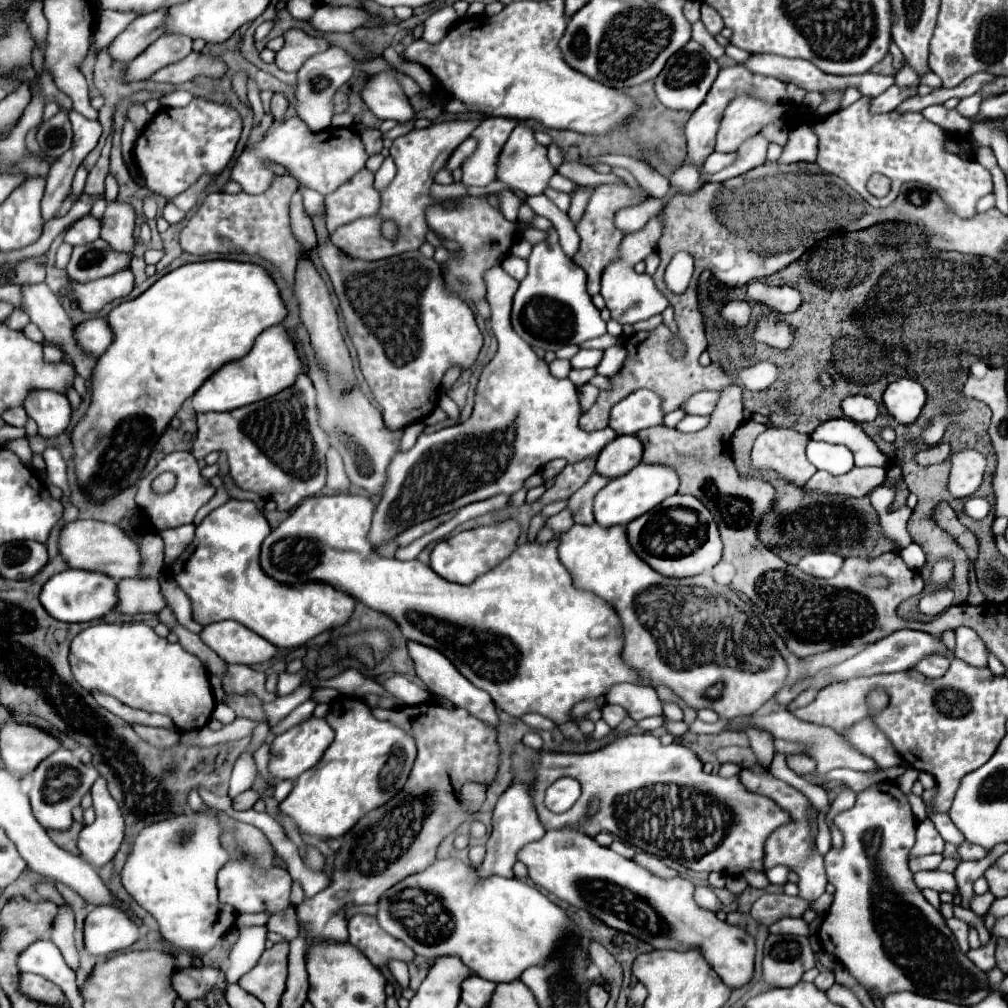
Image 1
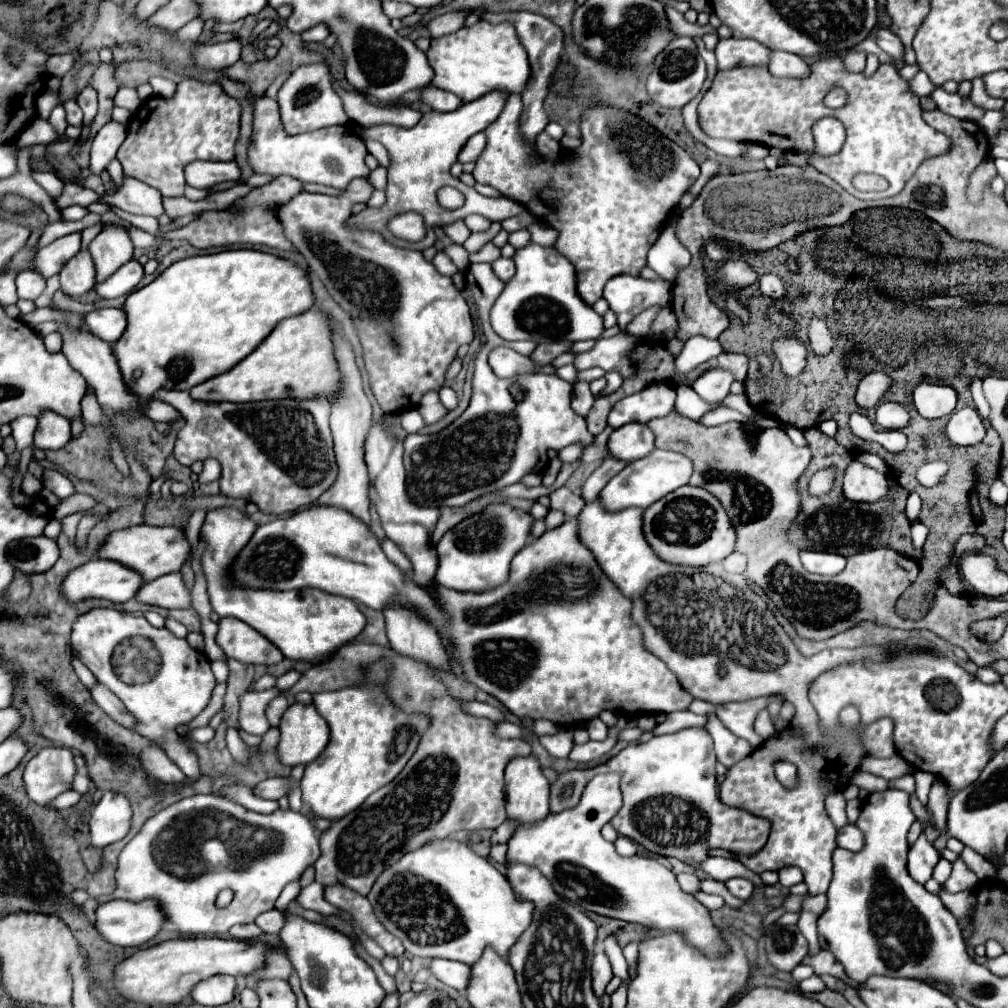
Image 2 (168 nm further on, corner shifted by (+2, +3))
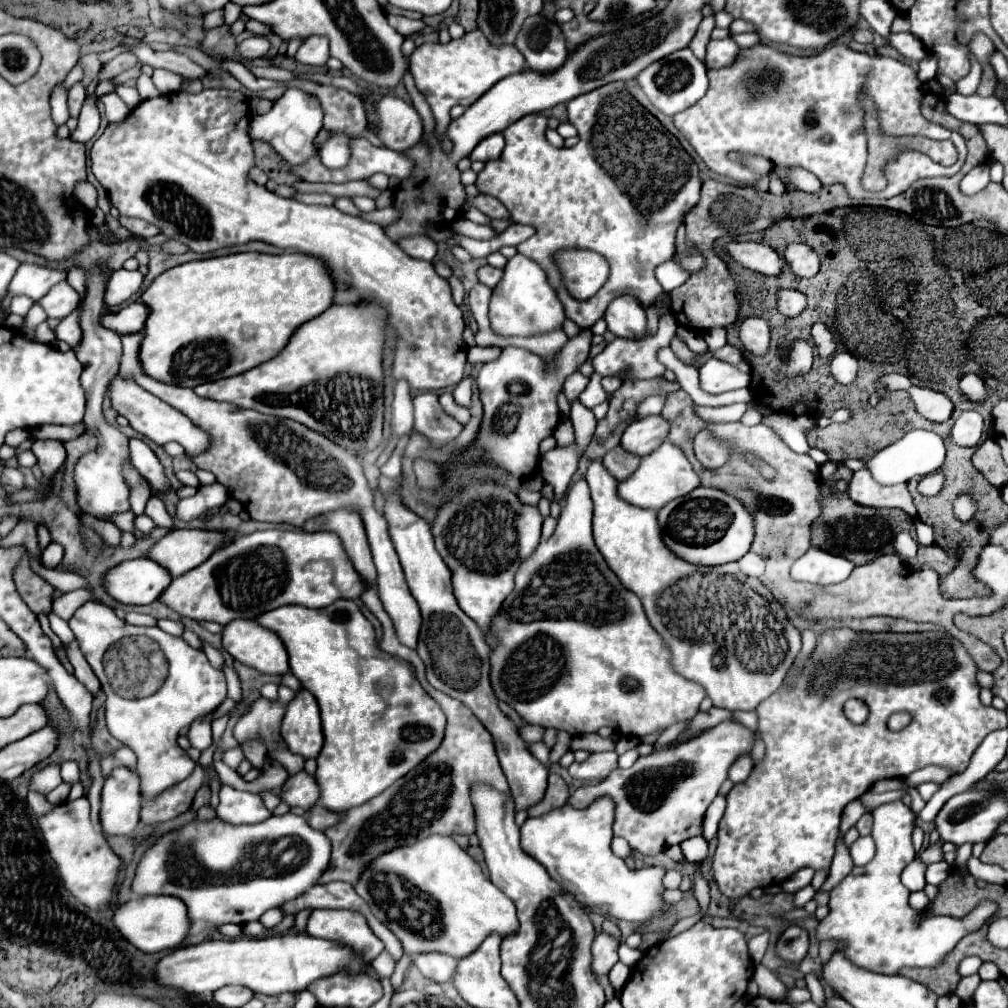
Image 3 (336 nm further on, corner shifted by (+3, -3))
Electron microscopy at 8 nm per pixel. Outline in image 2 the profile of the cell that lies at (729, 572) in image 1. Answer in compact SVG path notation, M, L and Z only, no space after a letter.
M732 552L724 562L722 562L724 570L730 572L730 574L742 574L744 568L746 568L746 556L744 554L738 554L738 552Z

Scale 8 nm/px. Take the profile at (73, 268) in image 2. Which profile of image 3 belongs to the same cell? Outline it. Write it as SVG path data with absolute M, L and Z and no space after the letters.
M63 280L59 284L55 284L41 300L41 308L47 312L49 318L57 318L63 320L65 316L69 316L79 302L79 294Z

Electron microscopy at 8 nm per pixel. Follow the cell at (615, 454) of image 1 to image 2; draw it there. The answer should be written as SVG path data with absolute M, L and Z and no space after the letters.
M626 424L612 432L608 440L610 456L622 462L634 462L654 450L654 434L646 424Z

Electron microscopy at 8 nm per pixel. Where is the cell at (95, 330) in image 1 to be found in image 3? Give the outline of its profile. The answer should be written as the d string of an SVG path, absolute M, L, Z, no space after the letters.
M135 302L119 312L105 314L101 318L101 324L117 334L133 334L143 330L147 316L149 316L149 308L143 302Z

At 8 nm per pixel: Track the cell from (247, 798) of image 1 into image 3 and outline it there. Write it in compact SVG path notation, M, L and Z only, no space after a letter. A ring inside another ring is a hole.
M301 770L281 786L281 800L287 802L289 806L301 806L303 810L309 810L309 806L313 806L319 800L319 792L321 790L315 778L305 770ZM313 784L315 784L315 792L313 792Z

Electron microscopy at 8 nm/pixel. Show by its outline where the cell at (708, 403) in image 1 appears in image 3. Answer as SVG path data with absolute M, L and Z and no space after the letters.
M709 358L705 366L699 370L701 378L701 388L709 394L721 394L727 390L737 390L745 388L751 382L751 376L741 372L737 366L719 360L719 358Z

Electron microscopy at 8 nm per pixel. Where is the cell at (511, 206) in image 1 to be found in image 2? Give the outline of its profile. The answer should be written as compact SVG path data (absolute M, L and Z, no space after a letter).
M492 222L487 231L471 233L463 246L469 254L474 253L480 250L488 241L492 240L501 229L500 222Z

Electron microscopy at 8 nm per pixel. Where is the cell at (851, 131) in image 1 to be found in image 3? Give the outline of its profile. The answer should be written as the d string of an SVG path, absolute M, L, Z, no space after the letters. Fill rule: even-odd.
M759 42L753 48L741 48L735 62L721 68L721 70L707 70L709 76L709 90L707 94L691 108L679 112L673 116L675 126L681 130L681 134L689 140L689 144L695 148L695 152L701 156L701 160L711 168L713 172L733 178L737 182L743 182L747 186L755 186L759 180L763 180L769 174L775 174L781 182L785 182L785 168L805 168L813 172L825 186L827 184L845 184L849 194L853 198L891 198L901 192L905 192L915 180L925 178L935 178L935 176L953 176L961 170L965 156L967 156L967 146L965 140L957 134L951 132L949 128L943 128L941 124L933 124L927 118L923 118L919 104L921 104L921 82L917 78L917 72L901 62L893 60L889 56L869 56L865 52L855 52L847 48L845 44L833 42L825 46L821 52L811 54L811 56L793 56L779 52L771 48L769 44ZM861 88L869 90L869 96L875 100L875 104L881 108L881 126L885 134L893 136L903 136L903 134L921 134L933 140L951 140L957 146L959 160L953 166L941 166L927 158L927 168L925 160L919 156L897 156L895 158L895 180L889 182L889 186L881 192L867 192L861 188L861 176L867 164L867 136L863 128L863 108L857 102L857 92ZM727 152L739 152L739 154L751 154L751 156L763 156L767 158L773 168L767 174L757 174L751 168L747 168L743 162L731 162L727 160Z

